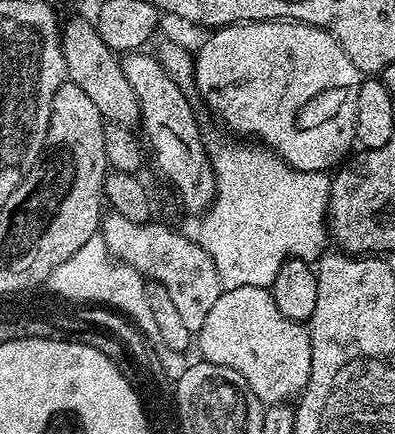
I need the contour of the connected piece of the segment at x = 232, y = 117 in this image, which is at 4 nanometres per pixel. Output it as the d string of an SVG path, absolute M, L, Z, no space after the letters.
M242 22L236 26L218 27L212 34L215 35L200 48L199 55L197 53L194 55L195 80L193 86L196 91L199 89L199 94L207 101L208 108L215 110L216 116L232 130L232 132L230 131L232 135L258 140L268 150L274 150L294 170L304 170L305 172L330 171L332 168L338 167L352 153L351 145L354 147L357 142L355 117L357 116L357 92L361 75L353 64L353 60L349 60L349 56L345 56L341 44L332 34L328 34L325 30L318 30L316 26L307 26L304 22Z

